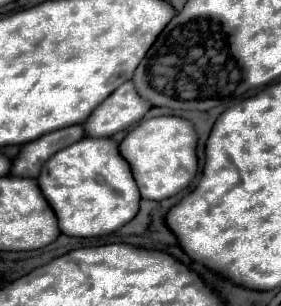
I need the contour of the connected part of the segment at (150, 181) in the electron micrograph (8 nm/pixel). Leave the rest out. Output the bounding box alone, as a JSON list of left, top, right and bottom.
[119,116,197,200]

